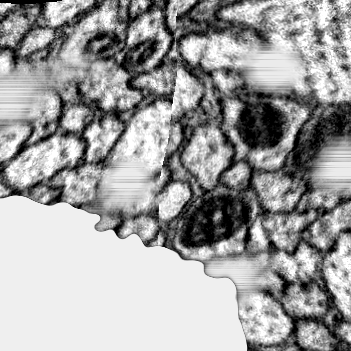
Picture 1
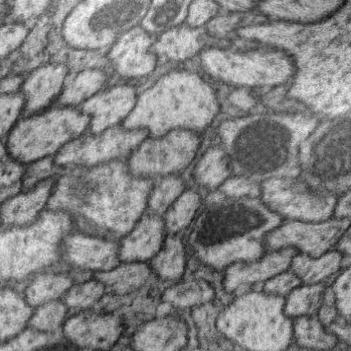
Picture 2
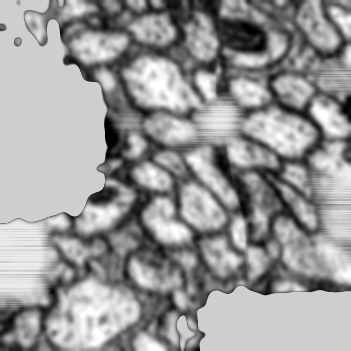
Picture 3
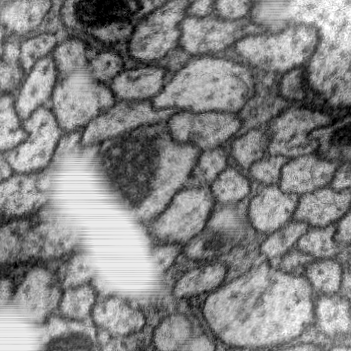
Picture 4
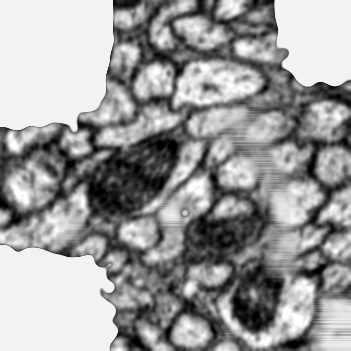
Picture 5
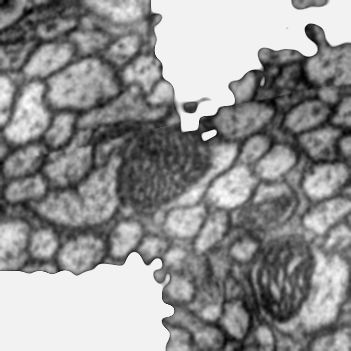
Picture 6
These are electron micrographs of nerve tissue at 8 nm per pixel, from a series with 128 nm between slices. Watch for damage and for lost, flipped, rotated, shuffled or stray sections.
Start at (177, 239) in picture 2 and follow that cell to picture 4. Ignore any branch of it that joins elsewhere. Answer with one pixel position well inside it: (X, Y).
(221, 234)

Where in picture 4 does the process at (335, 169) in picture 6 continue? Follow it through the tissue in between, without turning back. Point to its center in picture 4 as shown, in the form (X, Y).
(270, 210)

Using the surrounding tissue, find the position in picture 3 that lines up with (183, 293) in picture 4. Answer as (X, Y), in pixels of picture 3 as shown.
(163, 276)

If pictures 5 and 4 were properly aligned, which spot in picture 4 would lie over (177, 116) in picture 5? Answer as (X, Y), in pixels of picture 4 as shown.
(172, 105)

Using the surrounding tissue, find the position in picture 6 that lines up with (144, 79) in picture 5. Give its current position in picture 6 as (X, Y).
(122, 76)

